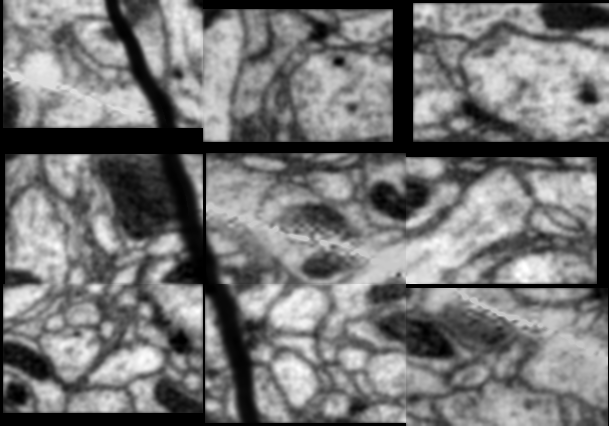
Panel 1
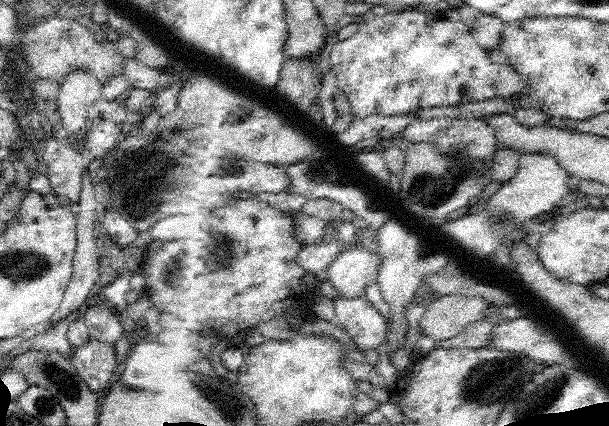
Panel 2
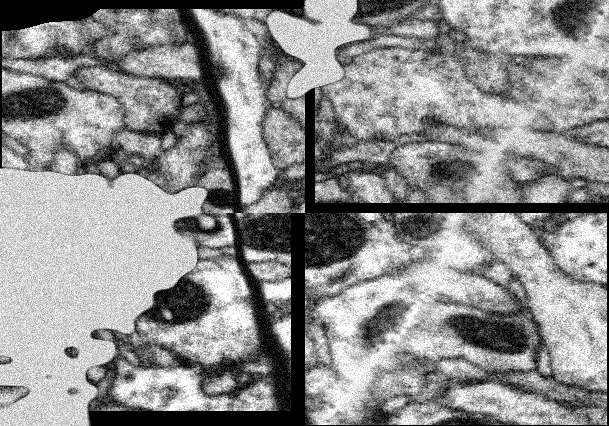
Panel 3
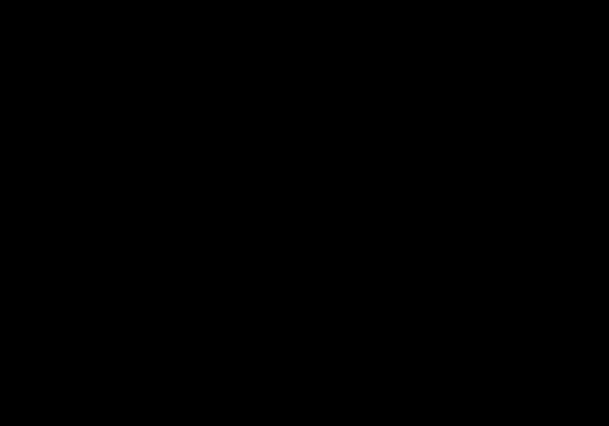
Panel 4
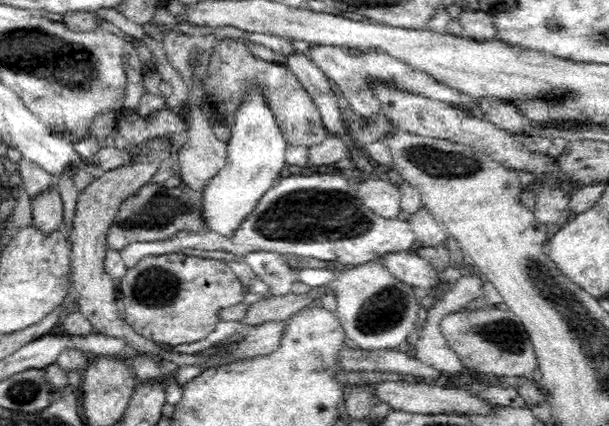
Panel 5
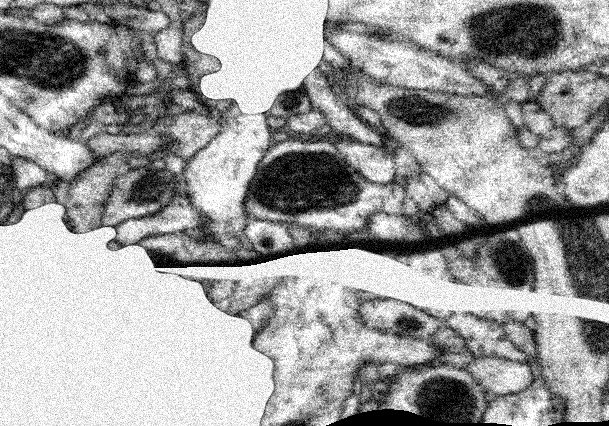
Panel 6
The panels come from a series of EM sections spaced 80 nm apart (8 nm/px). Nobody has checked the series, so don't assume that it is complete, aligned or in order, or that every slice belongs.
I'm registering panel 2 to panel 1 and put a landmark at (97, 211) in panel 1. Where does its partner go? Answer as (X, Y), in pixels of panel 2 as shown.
(95, 200)

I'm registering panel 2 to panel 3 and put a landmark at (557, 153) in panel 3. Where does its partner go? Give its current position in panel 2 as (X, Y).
(554, 147)

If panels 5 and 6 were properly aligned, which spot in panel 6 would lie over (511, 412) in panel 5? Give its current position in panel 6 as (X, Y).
(505, 366)

